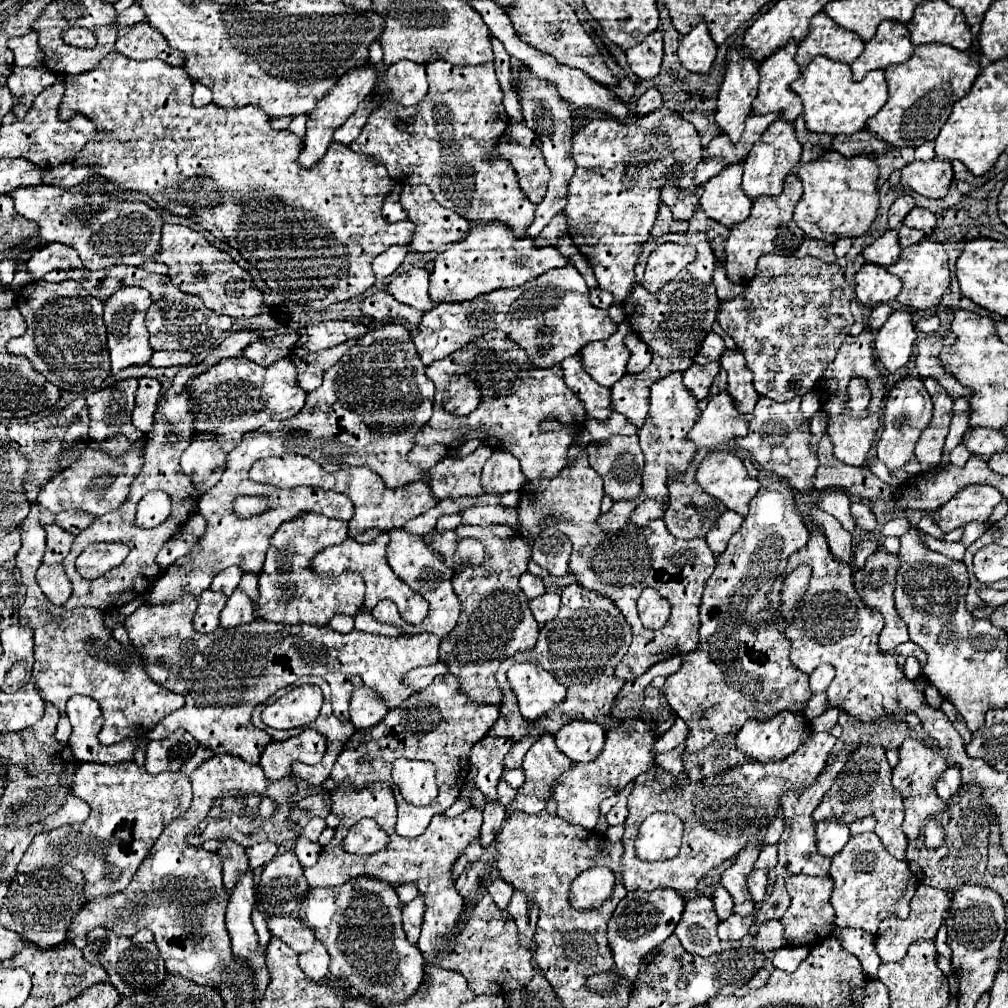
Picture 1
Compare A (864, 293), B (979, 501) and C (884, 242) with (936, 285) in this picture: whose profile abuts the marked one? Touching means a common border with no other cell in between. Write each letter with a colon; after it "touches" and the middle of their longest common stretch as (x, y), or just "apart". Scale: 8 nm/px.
A: touches (898, 277)
B: apart
C: touches (896, 261)

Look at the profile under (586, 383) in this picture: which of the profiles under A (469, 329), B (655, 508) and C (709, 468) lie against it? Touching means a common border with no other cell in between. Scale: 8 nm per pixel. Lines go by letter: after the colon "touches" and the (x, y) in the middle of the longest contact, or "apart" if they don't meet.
A: touches (568, 356)
B: apart
C: apart

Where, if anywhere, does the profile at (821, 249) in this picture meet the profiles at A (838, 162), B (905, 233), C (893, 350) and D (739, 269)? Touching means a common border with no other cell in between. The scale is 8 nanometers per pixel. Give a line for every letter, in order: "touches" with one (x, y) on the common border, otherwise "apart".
A: touches (820, 239)
B: apart
C: apart
D: touches (799, 245)

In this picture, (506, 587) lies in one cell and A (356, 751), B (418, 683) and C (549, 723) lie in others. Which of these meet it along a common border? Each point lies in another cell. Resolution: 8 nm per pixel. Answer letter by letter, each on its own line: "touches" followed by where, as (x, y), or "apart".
A: touches (468, 694)
B: touches (446, 663)
C: touches (506, 658)

